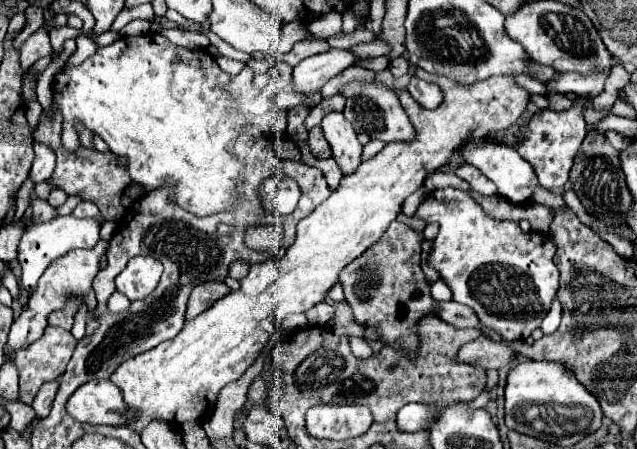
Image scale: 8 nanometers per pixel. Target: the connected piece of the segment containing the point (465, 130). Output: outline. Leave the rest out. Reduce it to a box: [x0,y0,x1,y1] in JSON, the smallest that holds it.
[110,69,530,433]

